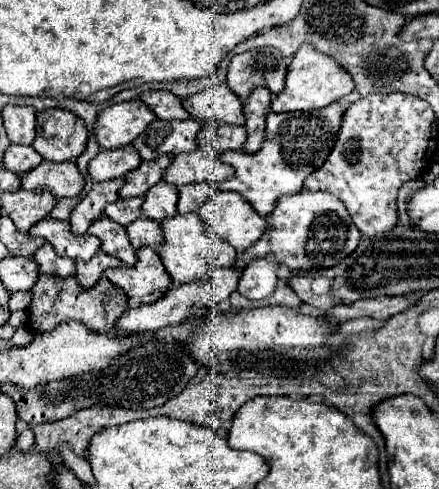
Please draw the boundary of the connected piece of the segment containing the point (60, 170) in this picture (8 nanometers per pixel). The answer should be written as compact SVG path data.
M40 162L34 170L22 176L24 190L38 190L44 188L56 198L78 196L84 188L84 178L80 176L74 162Z

